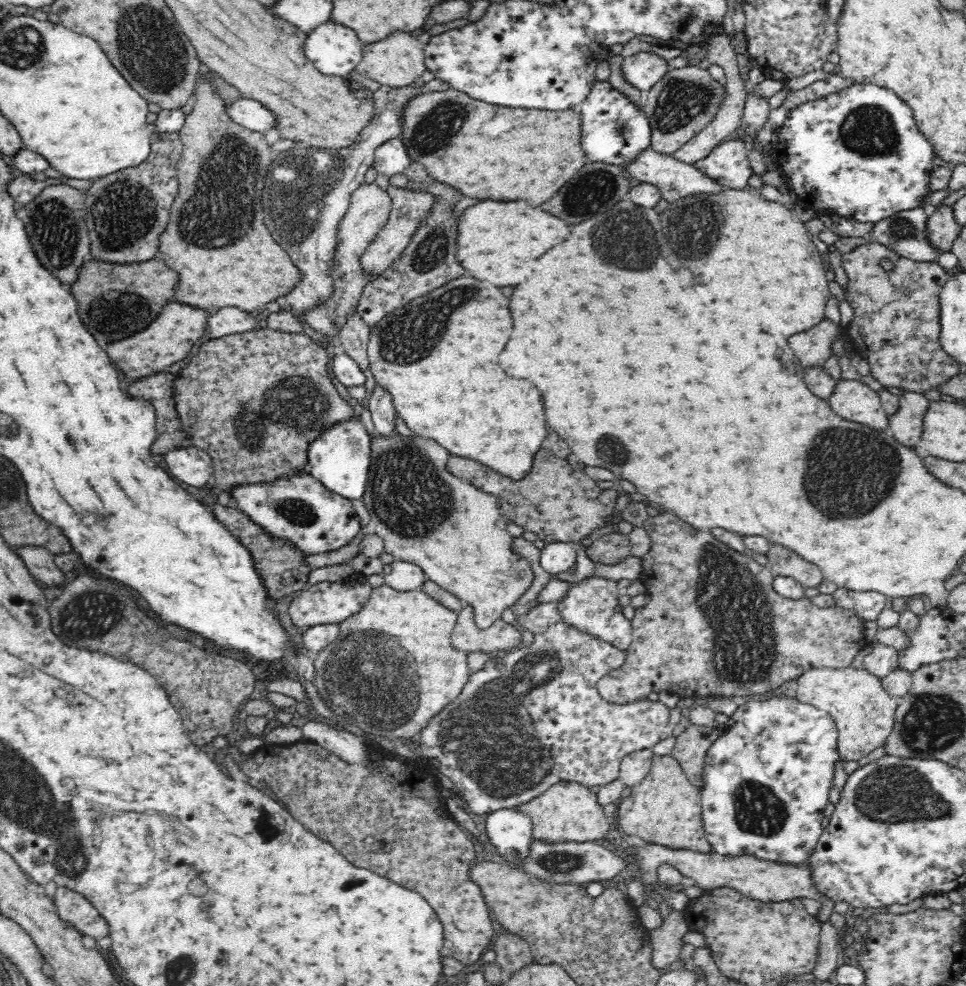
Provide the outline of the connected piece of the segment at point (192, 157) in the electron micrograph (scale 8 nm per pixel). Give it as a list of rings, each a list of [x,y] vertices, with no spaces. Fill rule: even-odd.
[[[202,65],[193,93],[195,106],[186,116],[183,127],[178,132],[183,146],[180,160],[177,162],[179,190],[172,204],[170,224],[160,238],[160,254],[168,254],[164,256],[166,264],[180,274],[180,284],[174,294],[178,302],[198,306],[204,310],[236,306],[240,310],[252,312],[294,290],[294,286],[302,280],[302,273],[294,266],[290,256],[274,242],[268,228],[264,226],[262,190],[271,161],[260,160],[260,152],[256,152],[256,148],[246,140],[246,136],[254,132],[236,125],[226,114],[224,101],[213,88],[208,73]],[[188,236],[200,236],[204,238],[204,244],[190,244],[186,240]],[[218,236],[234,236],[234,240],[230,240],[228,246],[220,248],[216,246]]]

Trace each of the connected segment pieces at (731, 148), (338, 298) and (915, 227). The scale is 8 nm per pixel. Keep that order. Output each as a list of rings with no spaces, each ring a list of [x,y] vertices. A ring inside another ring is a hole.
[[[741,139],[722,141],[694,165],[726,188],[743,189],[753,174],[747,152],[748,148]]]
[[[362,183],[352,193],[350,206],[344,214],[344,218],[338,224],[338,246],[334,250],[334,267],[331,268],[330,277],[334,283],[334,290],[330,298],[326,298],[323,304],[308,310],[302,316],[296,316],[303,324],[308,323],[318,333],[328,338],[336,336],[345,325],[346,317],[356,313],[358,301],[363,288],[370,278],[362,271],[361,256],[372,245],[381,228],[386,224],[391,211],[391,198],[387,191],[382,190],[376,183]]]
[[[922,207],[894,213],[874,223],[868,241],[876,241],[916,262],[934,262],[941,255],[926,237],[928,216]]]

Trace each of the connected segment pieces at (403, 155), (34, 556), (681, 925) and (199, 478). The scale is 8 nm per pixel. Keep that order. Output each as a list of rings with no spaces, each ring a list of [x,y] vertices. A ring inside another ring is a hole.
[[[398,135],[388,142],[384,142],[375,150],[373,167],[377,170],[378,175],[384,174],[390,178],[394,174],[402,173],[410,162],[406,145],[404,145],[402,137]]]
[[[32,545],[13,549],[24,561],[31,576],[43,587],[56,587],[64,582],[65,572],[57,567],[54,554],[49,550]]]
[[[672,911],[662,926],[650,931],[652,952],[652,965],[656,969],[665,969],[674,961],[679,960],[684,948],[684,935],[690,930],[686,915],[680,911]]]
[[[196,447],[166,452],[166,464],[174,480],[186,486],[204,486],[213,476],[213,461]]]

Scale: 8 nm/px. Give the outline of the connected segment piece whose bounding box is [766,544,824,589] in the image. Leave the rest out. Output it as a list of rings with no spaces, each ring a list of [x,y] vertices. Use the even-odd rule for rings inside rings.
[[[770,544],[770,550],[766,552],[766,557],[769,560],[768,567],[774,575],[794,578],[806,589],[819,589],[824,581],[818,566],[779,544]]]

